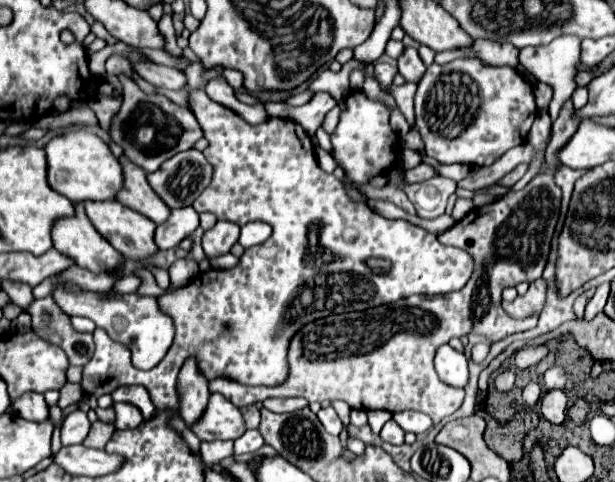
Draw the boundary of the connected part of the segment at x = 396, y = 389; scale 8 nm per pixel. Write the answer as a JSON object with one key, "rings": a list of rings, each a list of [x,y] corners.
{"rings":[[[565,102],[553,122],[553,136],[547,146],[547,170],[533,178],[523,190],[507,192],[501,200],[473,208],[463,220],[437,234],[441,244],[457,246],[473,256],[473,276],[467,286],[441,296],[409,296],[393,304],[369,308],[365,312],[333,314],[303,326],[289,346],[289,380],[277,388],[253,388],[237,382],[215,378],[209,382],[211,394],[223,394],[237,408],[263,402],[267,398],[305,398],[307,402],[343,400],[361,410],[421,410],[431,416],[433,424],[451,416],[463,402],[463,388],[445,384],[435,368],[433,358],[441,344],[453,336],[483,334],[491,342],[515,332],[533,328],[537,316],[515,320],[501,308],[501,292],[517,282],[533,282],[541,276],[551,236],[561,206],[561,188],[555,184],[555,172],[561,166],[557,152],[577,132],[579,120],[573,120],[575,106]]]}

